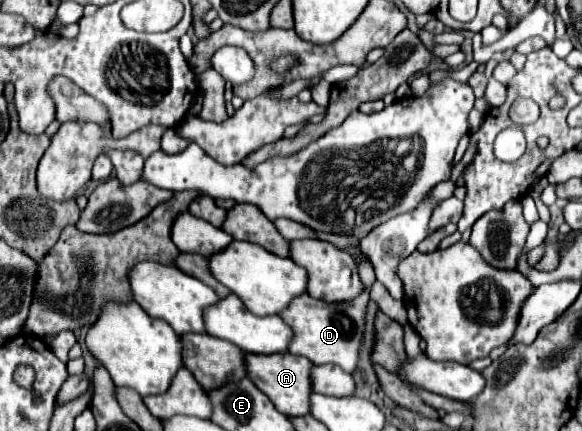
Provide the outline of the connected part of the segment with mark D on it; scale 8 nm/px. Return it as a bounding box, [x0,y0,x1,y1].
[281,261,373,373]

